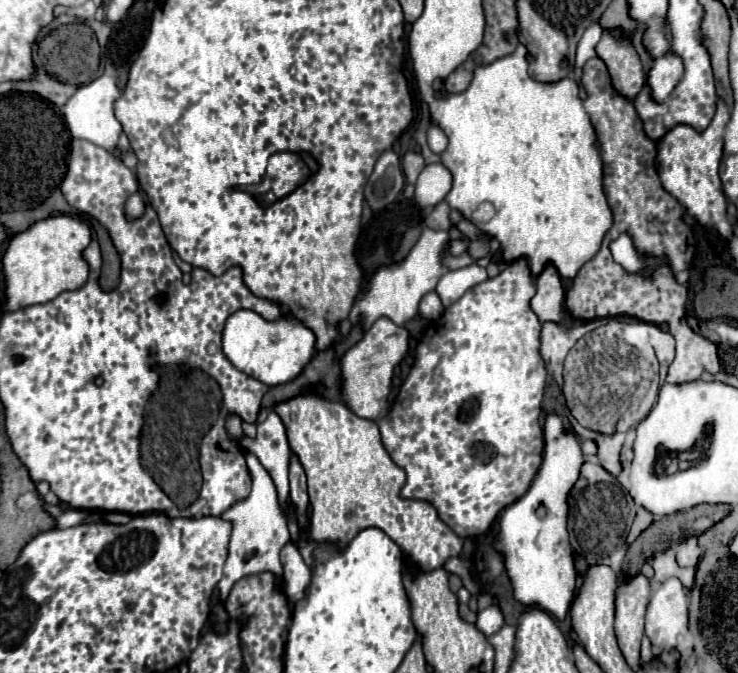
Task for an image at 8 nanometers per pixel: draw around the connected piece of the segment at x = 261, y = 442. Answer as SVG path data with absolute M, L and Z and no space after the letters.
M269 411L267 419L257 425L257 437L241 437L235 439L243 449L251 451L253 455L257 455L257 459L261 461L261 465L269 471L269 475L275 481L277 493L279 493L279 503L281 503L281 511L287 513L289 503L289 479L287 479L287 471L289 471L289 443L287 443L287 435L285 435L285 425L281 421L281 417L275 411Z

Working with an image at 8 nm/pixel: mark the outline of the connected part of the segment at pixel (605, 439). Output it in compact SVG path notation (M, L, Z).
M583 431L585 439L593 439L597 443L597 457L599 465L605 467L611 475L621 473L621 463L619 463L619 451L625 441L625 433L613 433L613 435L603 435L603 433L593 433L593 431Z

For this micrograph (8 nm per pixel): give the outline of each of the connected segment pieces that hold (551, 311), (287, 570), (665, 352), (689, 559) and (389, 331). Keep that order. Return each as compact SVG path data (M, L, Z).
M547 263L545 269L537 275L537 293L531 299L531 309L537 313L539 321L559 321L563 311L565 291L561 287L561 277L557 269Z
M287 543L283 547L281 563L283 563L283 579L285 579L285 597L289 605L293 605L295 601L303 599L311 573L293 543Z
M651 325L651 345L661 363L661 379L665 381L667 369L675 359L675 339L667 331L661 331L657 325Z
M695 537L685 539L685 541L681 541L681 543L675 543L673 549L677 551L677 563L679 563L681 567L695 567L695 565L699 563L701 549L699 549Z
M381 317L371 325L369 331L365 331L363 339L341 357L341 399L355 415L377 421L389 411L393 371L407 353L407 341L409 333L403 327L397 327L387 317Z

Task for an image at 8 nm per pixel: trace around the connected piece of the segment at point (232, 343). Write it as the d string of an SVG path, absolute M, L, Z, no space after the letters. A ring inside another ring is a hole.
M239 309L233 315L229 315L223 329L225 357L237 369L265 385L283 385L297 379L315 355L315 341L315 333L309 327L305 327L301 319L293 317L287 311L279 319L267 321L251 309Z

